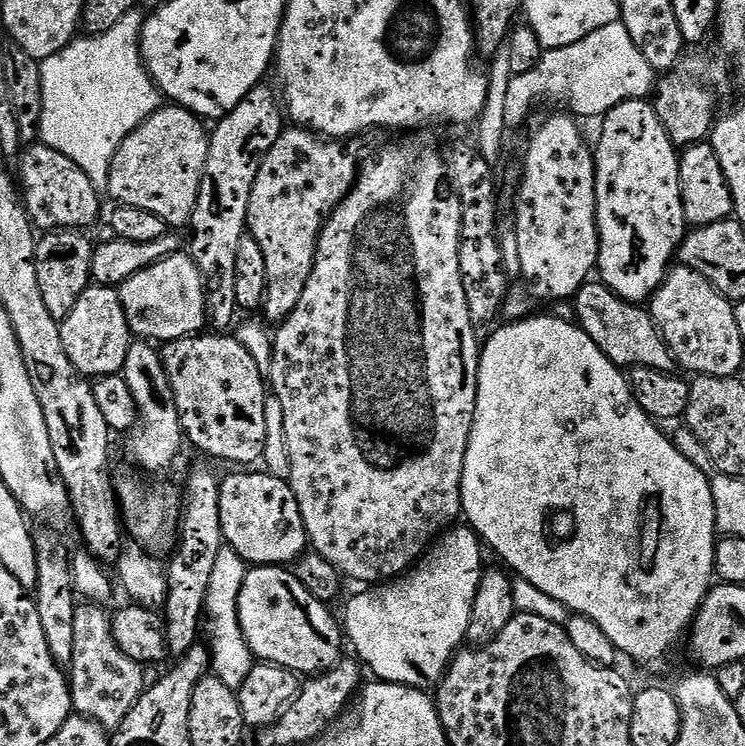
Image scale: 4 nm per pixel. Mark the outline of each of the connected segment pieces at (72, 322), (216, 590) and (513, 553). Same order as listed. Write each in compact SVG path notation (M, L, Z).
M90 286L86 289L74 310L60 321L60 333L62 346L66 346L66 358L70 358L76 369L89 378L121 375L126 366L126 354L130 354L130 346L134 343L126 322L126 310L122 310L120 293L114 288Z
M225 546L214 561L214 574L210 578L210 590L204 603L206 640L212 654L211 671L225 686L234 690L240 689L254 663L252 651L238 622L238 594L242 594L242 582L247 573L244 559L233 548Z
M532 316L517 324L501 323L487 333L488 341L485 339L480 349L476 413L462 470L462 516L481 541L487 547L489 544L516 571L519 579L538 586L538 590L565 604L569 613L598 622L606 638L614 642L617 653L624 655L625 652L640 664L652 664L662 659L683 636L685 639L697 610L714 587L714 550L718 533L712 482L710 477L702 474L702 470L698 470L698 466L694 466L694 462L690 462L690 458L676 449L669 433L664 433L660 429L663 427L645 414L642 406L638 406L629 377L610 362L598 346L594 346L594 338L590 338L590 334L583 332L579 324L568 320L559 320L556 316Z

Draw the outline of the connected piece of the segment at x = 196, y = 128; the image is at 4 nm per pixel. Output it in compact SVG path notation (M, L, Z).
M161 106L150 118L146 118L122 142L114 154L108 175L107 195L113 196L116 204L138 206L138 210L150 210L158 214L169 226L187 225L194 214L198 202L198 190L204 177L204 167L208 157L209 129L203 128L201 117L179 106Z

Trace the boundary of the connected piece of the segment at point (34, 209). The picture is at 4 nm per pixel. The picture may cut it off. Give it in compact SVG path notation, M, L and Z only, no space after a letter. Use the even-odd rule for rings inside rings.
M36 142L23 149L19 164L18 180L22 185L22 203L28 209L28 219L37 229L88 230L99 218L101 193L94 186L94 182L86 178L82 166L74 166L74 162L66 158L66 154L58 154L58 150L48 144Z

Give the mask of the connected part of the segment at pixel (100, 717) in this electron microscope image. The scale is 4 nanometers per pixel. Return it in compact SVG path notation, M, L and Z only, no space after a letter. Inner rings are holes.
M84 602L79 605L74 614L74 658L70 665L70 687L72 689L72 707L75 715L85 716L87 720L93 720L105 730L115 730L121 722L130 714L130 710L138 702L138 698L144 693L146 679L145 669L135 664L114 642L112 633L112 616L104 613L99 603Z

